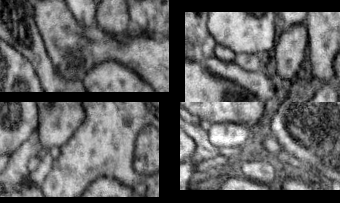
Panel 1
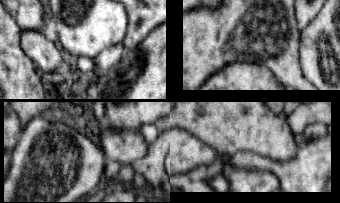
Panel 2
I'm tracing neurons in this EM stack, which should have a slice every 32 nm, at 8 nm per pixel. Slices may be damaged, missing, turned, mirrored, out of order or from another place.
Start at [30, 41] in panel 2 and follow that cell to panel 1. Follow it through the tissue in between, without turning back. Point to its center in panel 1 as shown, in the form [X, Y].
[290, 54]

